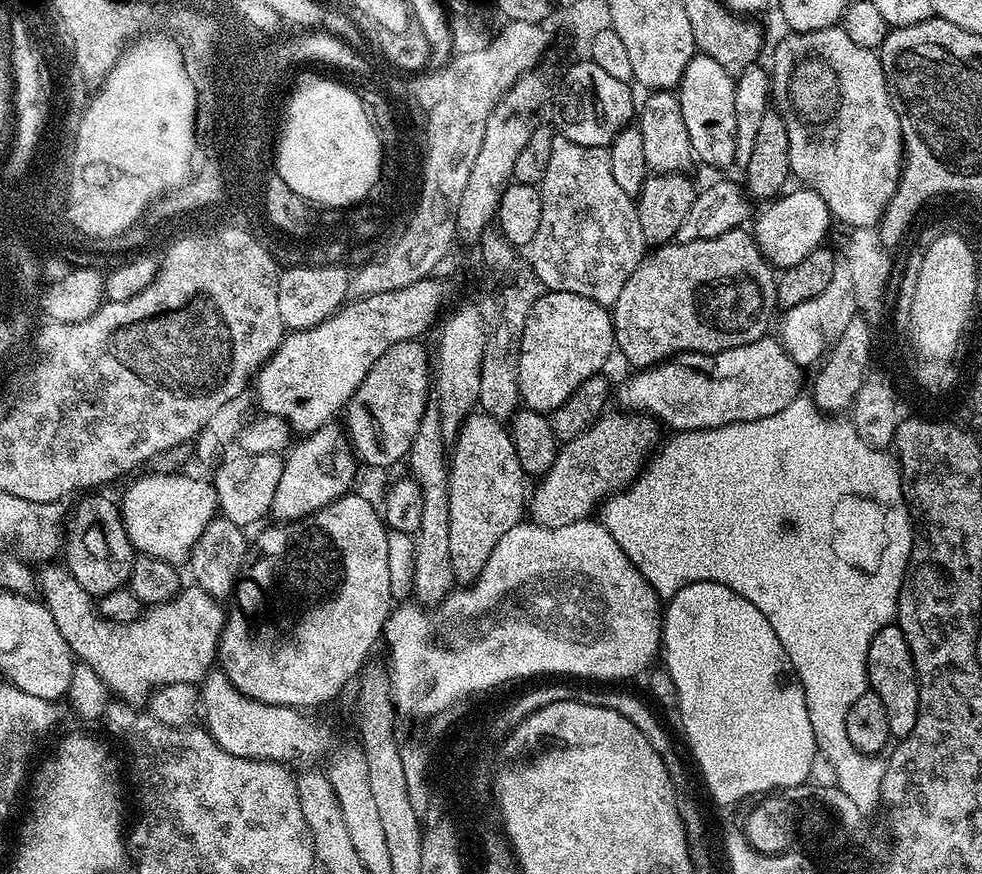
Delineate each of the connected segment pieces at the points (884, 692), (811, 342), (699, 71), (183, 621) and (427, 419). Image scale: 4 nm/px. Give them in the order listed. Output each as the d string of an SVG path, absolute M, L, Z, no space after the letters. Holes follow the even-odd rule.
M895 622L884 624L882 630L878 630L870 642L868 687L871 692L878 694L878 698L882 698L891 739L896 742L905 740L918 722L918 678L914 670L910 646L906 646L906 638Z
M838 266L822 294L818 298L810 298L799 308L790 308L783 313L780 320L780 333L778 339L784 346L785 354L792 361L801 366L807 366L817 360L825 359L826 353L842 334L842 330L849 325L850 320L858 315L856 307L854 281L847 267ZM800 324L808 332L800 332Z
M703 54L692 57L678 85L682 122L686 122L686 134L690 134L690 146L695 159L700 159L712 168L724 168L736 156L738 137L734 114L735 89L733 73L718 66L714 58Z
M48 562L43 565L44 568L38 572L38 596L39 599L50 610L50 614L54 618L54 626L58 626L58 630L62 630L62 638L66 638L66 642L70 646L73 657L77 661L86 663L98 674L98 678L102 678L104 687L108 689L109 693L117 701L133 706L140 706L147 701L148 697L152 695L155 689L161 688L163 684L196 684L204 679L209 669L217 663L218 649L220 646L220 633L226 623L226 617L222 609L221 601L216 600L210 594L206 594L206 590L197 588L195 586L181 587L178 595L172 600L168 600L165 604L153 604L134 622L114 622L101 616L97 601L90 595L82 586L78 586L78 578L74 578L68 573L67 567L60 562Z
M434 404L426 406L418 432L406 457L411 479L422 490L422 520L415 535L413 597L421 607L438 606L453 589L456 579L450 563L449 496L446 442L442 438L441 414Z

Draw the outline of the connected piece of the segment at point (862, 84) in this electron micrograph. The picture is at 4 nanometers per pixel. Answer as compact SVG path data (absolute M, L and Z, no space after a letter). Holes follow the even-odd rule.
M839 26L814 30L813 32L789 31L788 37L782 38L776 44L776 50L770 62L770 74L778 74L778 70L784 70L784 58L788 54L788 48L796 48L798 42L804 42L804 56L812 62L812 56L816 56L816 48L822 48L822 52L830 58L834 66L846 66L846 132L844 132L844 152L830 154L822 150L820 140L798 140L798 128L788 125L792 136L788 139L788 166L793 177L796 176L801 185L813 188L826 202L833 217L842 223L848 223L852 227L876 228L883 215L884 209L892 201L902 182L902 157L904 154L904 139L900 129L900 119L892 105L892 99L886 86L886 78L882 74L879 55L871 48L863 48L847 36ZM850 80L856 82L854 90L850 88Z

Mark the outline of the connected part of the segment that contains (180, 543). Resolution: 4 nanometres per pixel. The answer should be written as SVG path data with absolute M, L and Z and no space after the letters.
M164 472L139 476L125 490L124 500L119 501L120 517L133 549L142 556L153 556L177 566L183 565L202 530L218 515L216 485L211 479L167 476Z

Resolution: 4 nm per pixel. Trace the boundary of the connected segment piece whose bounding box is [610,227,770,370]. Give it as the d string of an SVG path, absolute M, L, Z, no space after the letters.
M743 227L731 229L720 237L659 245L640 261L634 274L630 274L622 286L622 294L618 294L615 304L611 305L615 347L633 364L633 369L639 370L682 352L715 354L739 344L748 344L748 332L731 337L703 333L696 291L711 280L720 282L734 275L761 278L769 272L768 261L760 253L755 239Z

